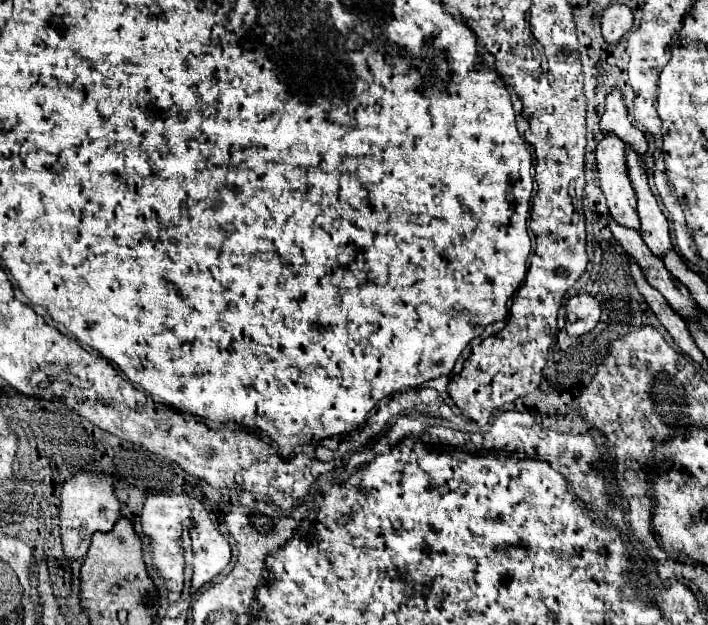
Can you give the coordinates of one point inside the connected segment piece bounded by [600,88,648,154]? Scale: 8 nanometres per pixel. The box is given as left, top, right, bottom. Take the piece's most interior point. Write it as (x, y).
(615, 118)

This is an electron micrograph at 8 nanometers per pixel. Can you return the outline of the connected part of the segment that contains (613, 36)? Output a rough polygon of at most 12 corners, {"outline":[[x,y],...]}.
{"outline":[[630,6],[602,12],[602,36],[616,44],[634,24]]}

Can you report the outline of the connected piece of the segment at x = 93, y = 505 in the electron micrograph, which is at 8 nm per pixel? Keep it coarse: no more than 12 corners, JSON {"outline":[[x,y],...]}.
{"outline":[[78,472],[62,488],[60,532],[70,560],[120,518],[112,478]]}

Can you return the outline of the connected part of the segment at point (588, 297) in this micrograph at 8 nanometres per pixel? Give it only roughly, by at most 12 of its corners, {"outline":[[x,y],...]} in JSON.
{"outline":[[574,294],[566,304],[566,332],[582,336],[600,320],[600,300]]}

